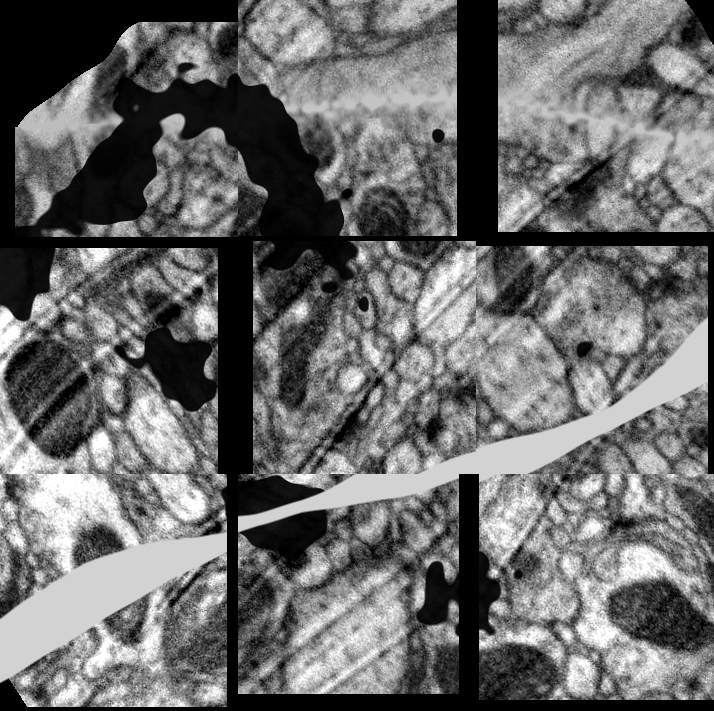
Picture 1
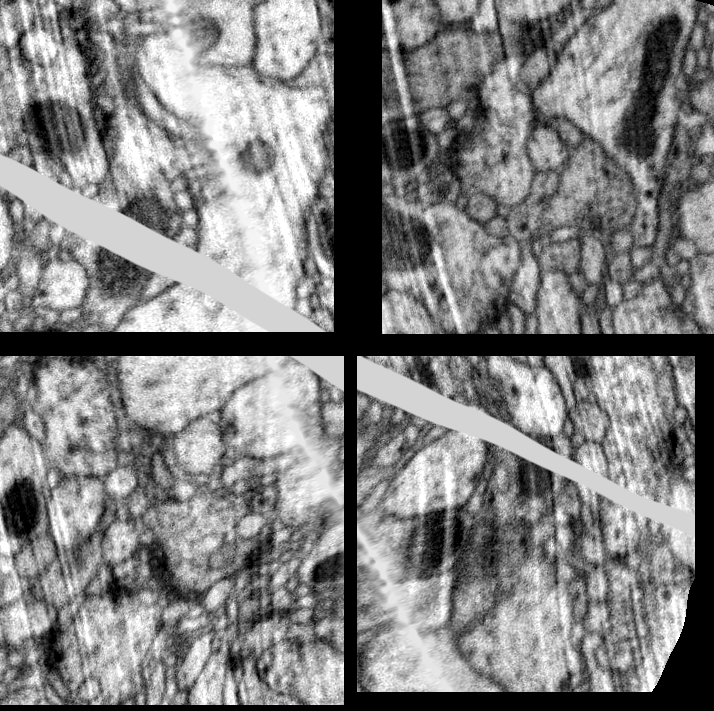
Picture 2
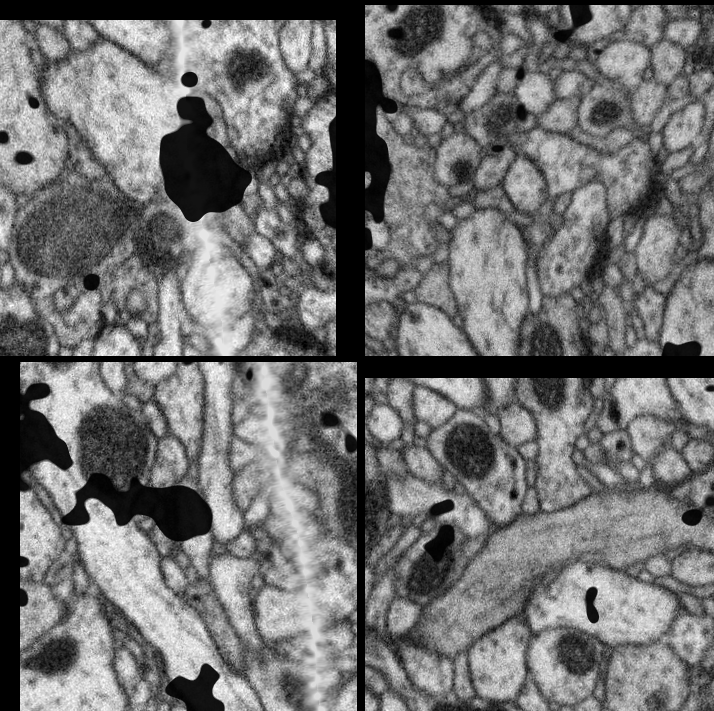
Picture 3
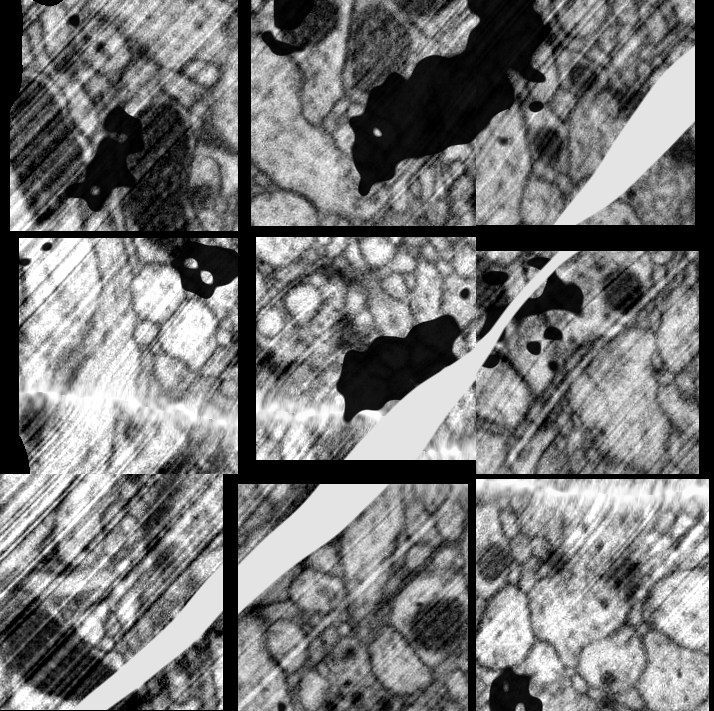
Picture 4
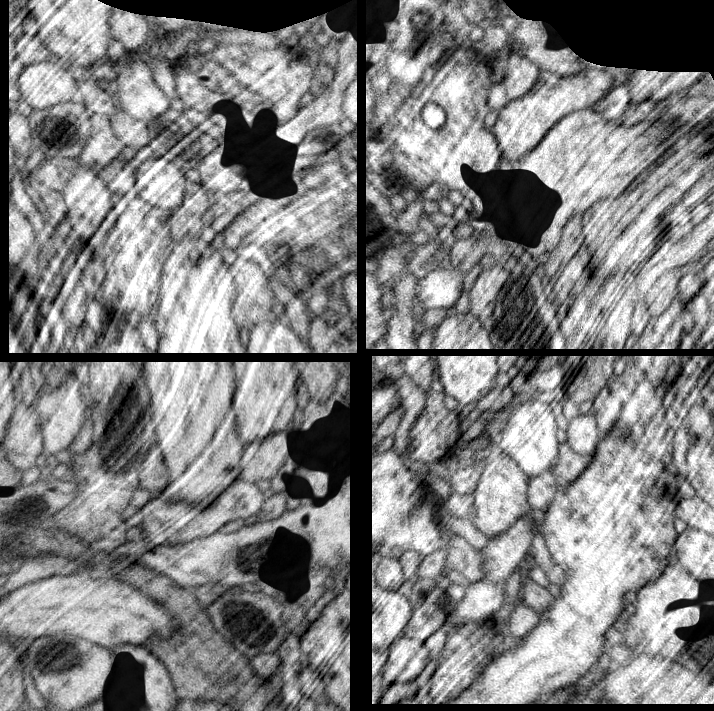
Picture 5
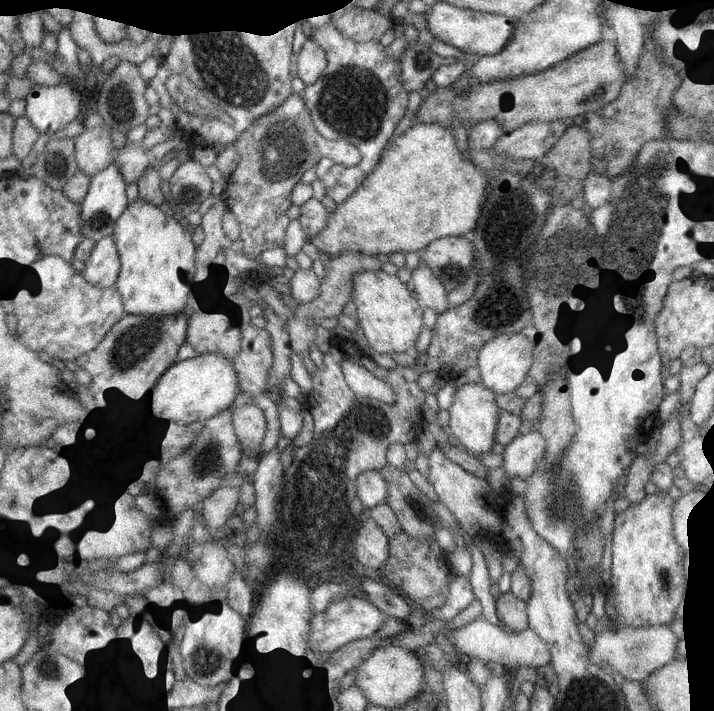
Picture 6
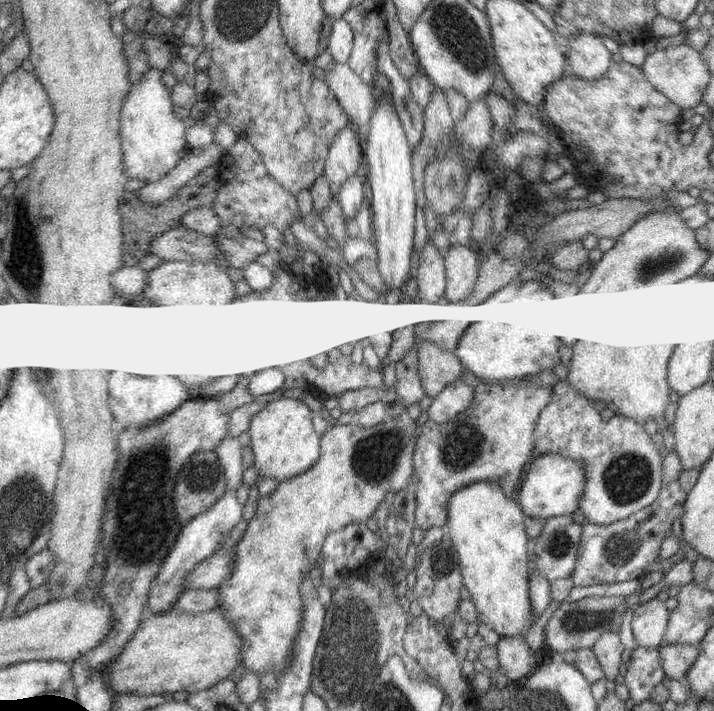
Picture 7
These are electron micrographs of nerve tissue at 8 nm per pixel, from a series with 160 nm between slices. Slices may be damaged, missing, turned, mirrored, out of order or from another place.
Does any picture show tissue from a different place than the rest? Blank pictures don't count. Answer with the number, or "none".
none

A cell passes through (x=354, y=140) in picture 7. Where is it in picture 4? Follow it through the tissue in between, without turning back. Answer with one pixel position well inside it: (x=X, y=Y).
(x=299, y=449)

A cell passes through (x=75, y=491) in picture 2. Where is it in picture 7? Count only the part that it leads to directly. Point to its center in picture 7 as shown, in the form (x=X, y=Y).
(x=551, y=487)

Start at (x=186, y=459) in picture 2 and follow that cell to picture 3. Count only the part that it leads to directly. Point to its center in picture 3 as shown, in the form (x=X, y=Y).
(x=435, y=291)

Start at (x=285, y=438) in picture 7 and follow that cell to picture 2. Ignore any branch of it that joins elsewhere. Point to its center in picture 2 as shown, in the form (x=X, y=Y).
(x=445, y=472)

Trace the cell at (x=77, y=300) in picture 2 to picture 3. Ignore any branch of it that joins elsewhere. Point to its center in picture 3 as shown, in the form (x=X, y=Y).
(x=644, y=391)

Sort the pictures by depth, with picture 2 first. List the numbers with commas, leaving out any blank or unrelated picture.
2, 5, 3, 1, 6, 4, 7

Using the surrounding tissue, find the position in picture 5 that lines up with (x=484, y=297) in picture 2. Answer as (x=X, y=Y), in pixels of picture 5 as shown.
(x=424, y=499)

